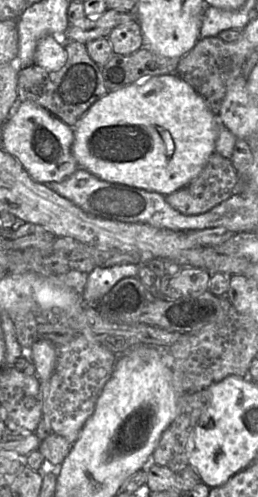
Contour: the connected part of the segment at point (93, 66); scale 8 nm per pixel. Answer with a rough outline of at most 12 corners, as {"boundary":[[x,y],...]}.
{"boundary":[[69,41],[56,71],[17,76],[30,101],[73,128],[108,93],[83,43]]}

